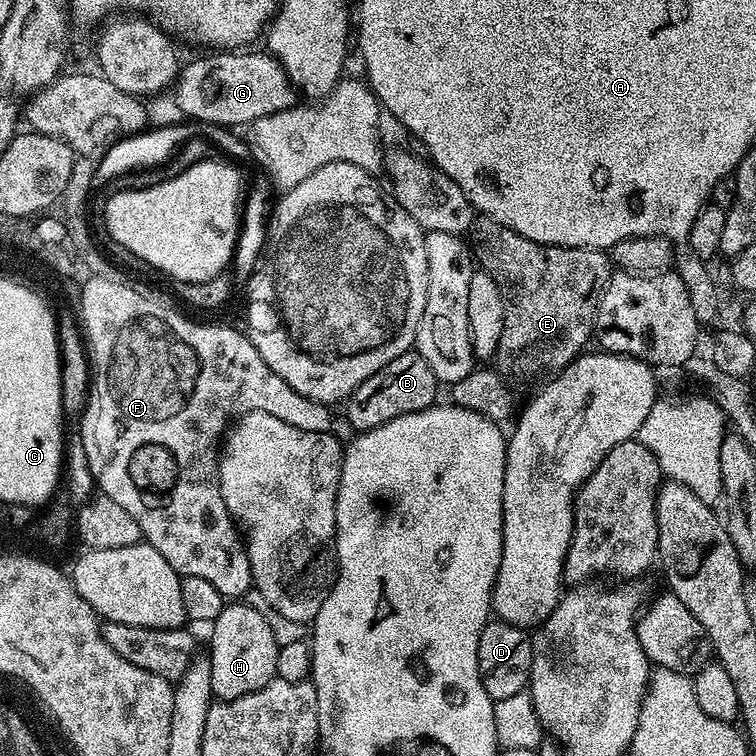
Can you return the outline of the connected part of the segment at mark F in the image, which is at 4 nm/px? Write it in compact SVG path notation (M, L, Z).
M91 276L85 284L79 285L80 292L80 313L78 319L82 329L82 335L90 349L90 364L94 369L94 408L96 404L96 417L92 420L92 429L84 432L84 445L86 446L86 458L90 462L92 479L95 487L103 495L114 498L118 506L123 506L126 511L138 522L141 537L182 578L202 578L211 582L218 589L218 594L226 598L240 598L253 587L252 567L248 557L248 549L244 547L241 533L238 531L232 515L226 510L226 502L222 502L222 490L220 489L220 474L218 471L218 449L222 444L222 437L229 427L233 418L239 418L247 412L265 412L274 414L274 418L282 418L282 422L290 422L290 426L298 426L298 430L310 430L311 432L332 432L333 409L326 404L319 404L302 394L295 392L266 362L262 362L262 354L248 339L243 331L236 328L227 328L224 324L195 324L187 320L180 312L143 296L136 288L131 288L131 283L111 283L108 279Z

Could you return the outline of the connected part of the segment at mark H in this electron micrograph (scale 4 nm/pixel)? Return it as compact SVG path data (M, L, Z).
M247 602L225 603L222 614L211 621L212 653L210 659L210 678L212 695L216 700L242 698L262 686L266 686L276 676L276 663L280 645L274 638L266 618L258 614Z

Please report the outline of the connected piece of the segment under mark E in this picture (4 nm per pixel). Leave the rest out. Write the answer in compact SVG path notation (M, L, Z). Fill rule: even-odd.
M480 216L472 225L470 247L475 263L499 282L504 295L504 329L500 349L494 357L501 373L509 377L528 376L532 367L540 368L555 356L575 358L589 347L596 327L596 311L614 271L607 251L598 248L559 248L530 242L530 238L522 238L522 234L502 226L502 222L494 222L489 216Z

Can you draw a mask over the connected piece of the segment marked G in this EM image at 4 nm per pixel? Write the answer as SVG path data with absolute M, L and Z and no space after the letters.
M220 50L183 65L176 77L176 104L187 119L201 124L249 126L258 118L297 107L298 89L286 70L267 51Z

